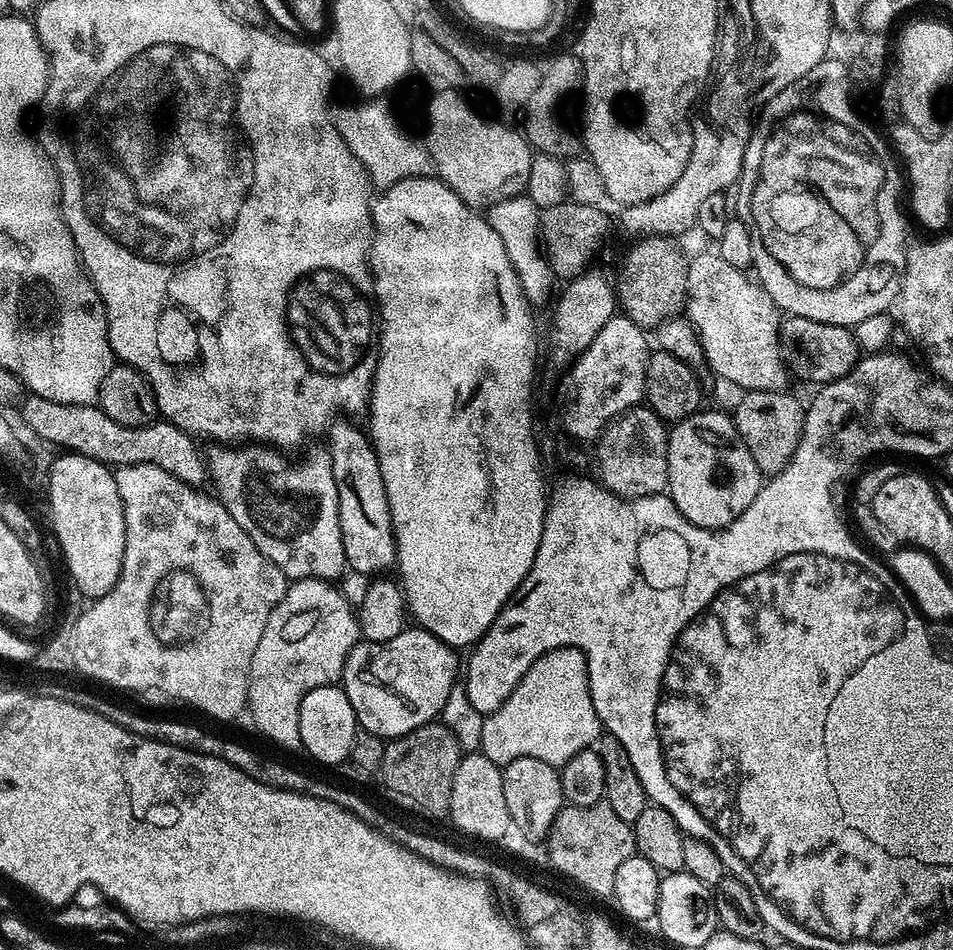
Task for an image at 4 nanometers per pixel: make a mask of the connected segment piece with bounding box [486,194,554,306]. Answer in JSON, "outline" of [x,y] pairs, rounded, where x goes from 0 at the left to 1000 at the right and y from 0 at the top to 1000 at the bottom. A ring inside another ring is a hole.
{"outline":[[[552,204],[537,206],[534,211],[528,211],[510,223],[512,237],[527,251],[527,259],[531,259],[531,267],[544,288],[544,297],[550,306],[550,313],[554,315],[555,321],[571,320],[580,315],[579,295],[581,287],[575,279],[574,273],[569,264],[567,252],[567,224],[562,214]]]}

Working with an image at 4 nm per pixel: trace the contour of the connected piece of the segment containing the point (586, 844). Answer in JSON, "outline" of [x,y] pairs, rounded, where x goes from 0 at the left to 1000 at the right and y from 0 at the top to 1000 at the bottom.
{"outline":[[[631,844],[623,848],[596,846],[589,851],[578,871],[581,873],[580,905],[597,919],[594,926],[625,943],[641,944],[648,912],[653,912],[657,903],[668,900],[663,868],[653,865],[638,846]]]}

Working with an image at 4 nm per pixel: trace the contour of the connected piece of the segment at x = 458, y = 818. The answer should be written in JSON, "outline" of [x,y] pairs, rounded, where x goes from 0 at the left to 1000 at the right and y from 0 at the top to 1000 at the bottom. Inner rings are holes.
{"outline":[[[501,789],[484,795],[481,811],[476,811],[476,823],[472,832],[470,859],[483,876],[501,880],[504,886],[512,881],[525,879],[530,872],[531,836],[527,836],[526,805],[514,802],[507,792]]]}

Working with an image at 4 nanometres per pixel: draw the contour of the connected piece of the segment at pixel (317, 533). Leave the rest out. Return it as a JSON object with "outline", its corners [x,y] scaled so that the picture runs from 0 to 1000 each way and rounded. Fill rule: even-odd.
{"outline":[[[269,465],[261,466],[259,469],[222,469],[219,472],[222,473],[217,473],[216,476],[218,500],[221,508],[227,508],[228,519],[226,518],[226,521],[229,523],[231,532],[241,541],[241,545],[246,545],[246,549],[250,549],[250,554],[254,554],[254,558],[258,558],[258,562],[262,562],[262,571],[267,571],[267,575],[271,575],[271,579],[275,579],[277,586],[283,592],[288,592],[288,596],[292,596],[292,600],[296,600],[296,604],[301,606],[303,612],[356,612],[356,606],[363,602],[363,595],[361,592],[361,576],[359,575],[359,558],[355,545],[355,512],[350,507],[350,495],[346,491],[346,478],[343,471],[327,472],[316,484],[301,484],[298,481],[301,479],[297,475],[284,469],[274,469]]]}

